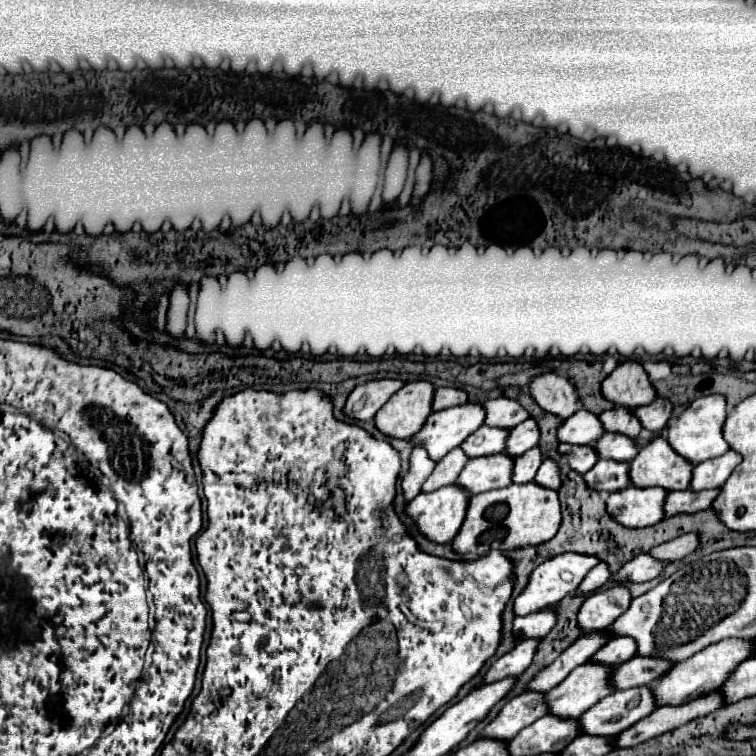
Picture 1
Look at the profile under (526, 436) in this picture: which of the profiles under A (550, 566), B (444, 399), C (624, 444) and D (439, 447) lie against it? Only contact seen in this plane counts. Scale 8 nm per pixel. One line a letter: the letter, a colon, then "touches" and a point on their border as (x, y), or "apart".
A: apart
B: apart
C: apart
D: apart

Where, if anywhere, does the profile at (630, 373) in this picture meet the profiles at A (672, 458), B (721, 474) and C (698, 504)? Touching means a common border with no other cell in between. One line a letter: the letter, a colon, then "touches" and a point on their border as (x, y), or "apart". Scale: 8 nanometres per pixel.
A: apart
B: apart
C: apart

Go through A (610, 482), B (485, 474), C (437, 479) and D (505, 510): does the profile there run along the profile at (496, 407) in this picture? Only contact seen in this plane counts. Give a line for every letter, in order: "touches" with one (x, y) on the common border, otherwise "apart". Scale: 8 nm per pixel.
A: apart
B: apart
C: apart
D: apart

